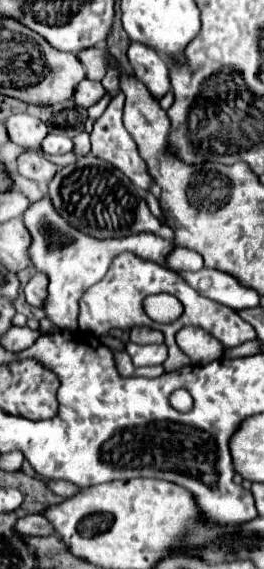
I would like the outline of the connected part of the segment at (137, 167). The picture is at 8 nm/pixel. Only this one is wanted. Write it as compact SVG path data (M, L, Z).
M119 91L119 93L111 99L111 103L107 105L105 113L95 121L95 127L93 127L93 131L91 131L91 155L109 161L109 163L115 165L121 173L125 173L135 185L139 185L143 191L147 191L153 181L151 181L151 177L149 177L149 173L147 173L147 167L145 167L143 159L141 159L139 153L137 153L137 147L135 147L133 139L129 137L127 129L123 127L123 121L121 121L123 101L125 101L125 95Z

